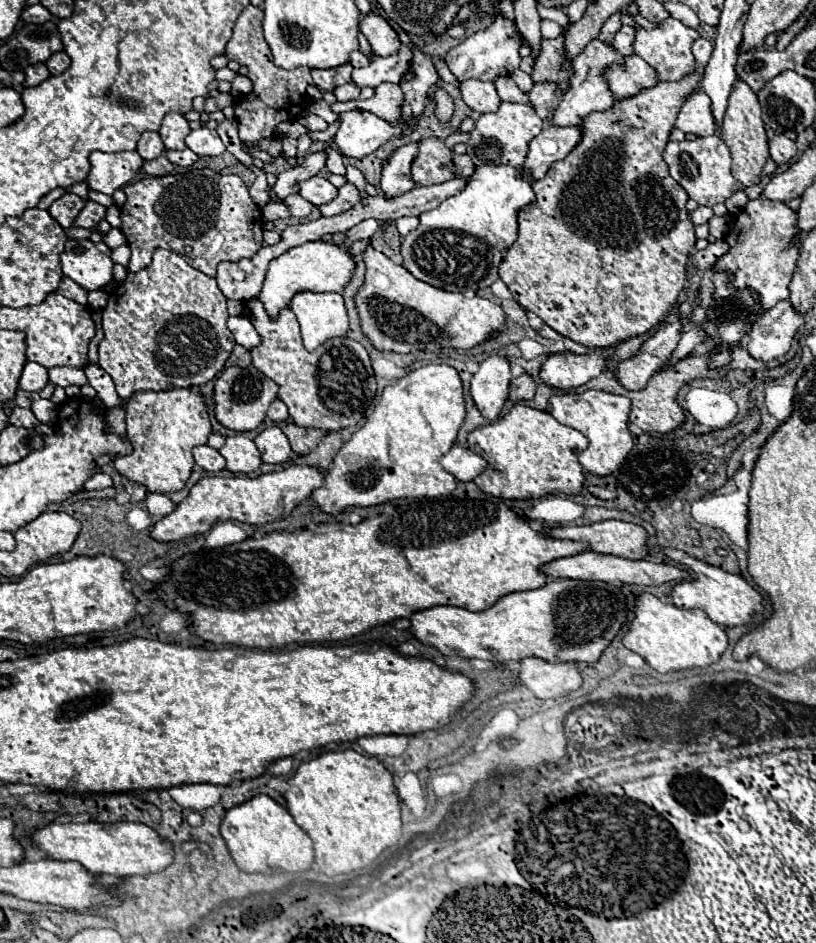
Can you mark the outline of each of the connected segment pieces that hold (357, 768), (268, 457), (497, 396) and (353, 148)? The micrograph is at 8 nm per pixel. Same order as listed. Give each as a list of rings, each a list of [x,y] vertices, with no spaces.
[[[355,750],[325,752],[315,760],[303,762],[299,770],[287,778],[287,784],[295,788],[283,794],[287,800],[287,810],[313,840],[315,864],[327,876],[367,868],[385,848],[395,846],[401,838],[401,806],[393,786],[393,778],[387,768],[371,756],[359,754]]]
[[[279,426],[265,428],[261,434],[257,434],[255,444],[265,464],[283,464],[291,458],[291,452],[293,452],[287,436],[281,432]]]
[[[493,354],[479,364],[479,370],[471,378],[469,394],[483,418],[497,420],[507,400],[509,380],[511,380],[511,368],[507,358]]]
[[[343,112],[339,114],[341,126],[333,136],[335,148],[349,158],[363,158],[375,152],[381,144],[399,138],[405,130],[403,120],[397,126],[389,126],[385,120],[369,112]]]

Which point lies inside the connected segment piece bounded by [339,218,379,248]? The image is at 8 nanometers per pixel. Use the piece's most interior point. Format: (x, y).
(364, 231)

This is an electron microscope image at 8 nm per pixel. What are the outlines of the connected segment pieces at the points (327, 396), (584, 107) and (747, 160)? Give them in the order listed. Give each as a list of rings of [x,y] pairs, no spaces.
[[[257,298],[247,302],[249,320],[261,334],[261,346],[253,348],[253,366],[271,378],[279,386],[279,398],[287,404],[289,416],[297,426],[319,428],[323,432],[333,432],[359,424],[377,390],[373,368],[367,350],[349,338],[337,338],[325,342],[315,352],[307,352],[299,334],[297,318],[289,308],[281,312],[277,320],[265,316],[265,308]]]
[[[623,26],[615,40],[613,40],[613,48],[607,46],[607,44],[601,44],[601,40],[593,38],[585,48],[583,52],[573,60],[573,70],[575,70],[575,76],[571,80],[571,90],[563,94],[563,100],[559,102],[559,106],[555,108],[553,112],[553,118],[549,120],[551,126],[581,126],[581,122],[591,114],[591,112],[605,112],[605,110],[611,110],[615,100],[609,92],[609,86],[605,84],[605,80],[601,80],[601,72],[613,64],[613,62],[621,62],[625,56],[633,54],[633,40],[635,40],[635,28],[631,26]]]
[[[741,80],[735,82],[733,92],[729,96],[729,108],[727,108],[727,114],[725,114],[725,120],[723,120],[721,140],[731,150],[733,176],[743,186],[755,186],[761,180],[761,170],[763,170],[765,162],[769,160],[769,150],[767,150],[765,124],[761,120],[761,106],[759,106],[757,94],[747,84],[741,84]]]

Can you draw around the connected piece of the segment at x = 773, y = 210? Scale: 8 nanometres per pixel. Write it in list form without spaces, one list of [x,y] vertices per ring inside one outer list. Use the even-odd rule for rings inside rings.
[[[765,198],[749,200],[741,214],[735,218],[735,232],[739,238],[725,238],[729,252],[719,258],[715,270],[731,270],[735,274],[733,286],[737,288],[737,298],[751,310],[769,310],[779,300],[789,298],[789,280],[795,270],[799,256],[799,244],[793,244],[797,228],[793,228],[797,214],[783,202],[771,202]],[[751,292],[759,292],[761,300],[755,302]]]

